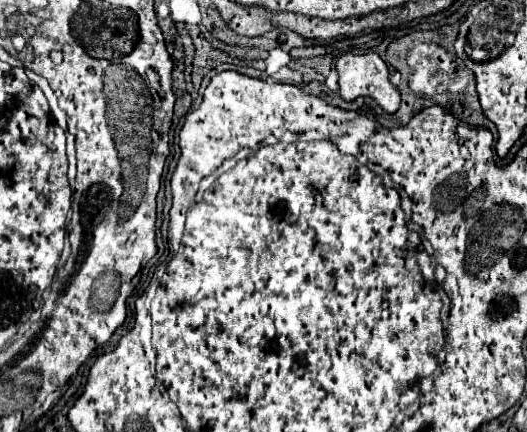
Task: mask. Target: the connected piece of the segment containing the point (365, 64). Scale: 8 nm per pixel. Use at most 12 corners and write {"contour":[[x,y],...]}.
{"contour":[[377,52],[343,54],[337,64],[345,100],[373,96],[397,112],[401,94]]}

